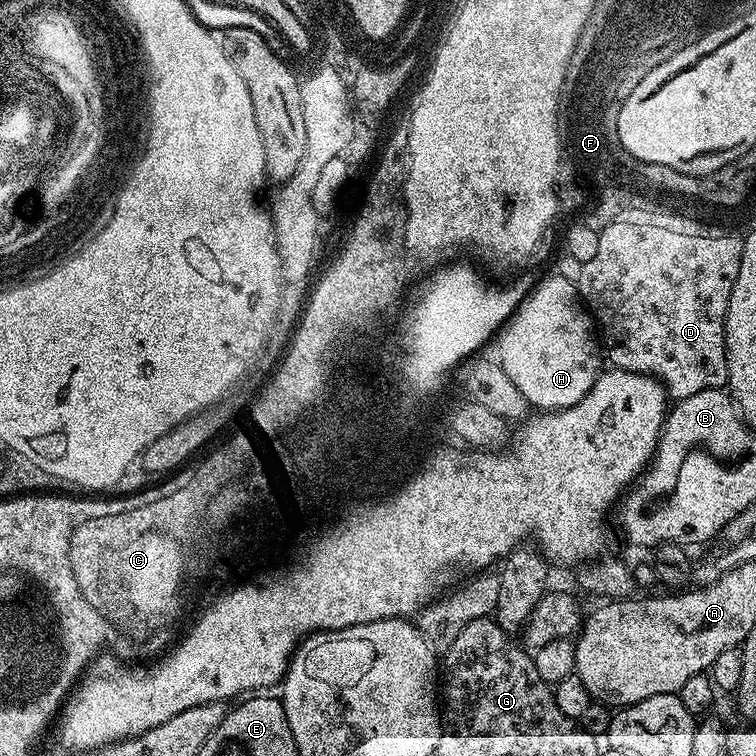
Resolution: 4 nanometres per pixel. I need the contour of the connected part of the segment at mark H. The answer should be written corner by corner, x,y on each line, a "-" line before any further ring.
558,274
551,275
536,284
498,332
498,362
510,374
510,382
522,390
529,405
536,410
574,406
586,398
602,371
598,332
580,299
577,285

